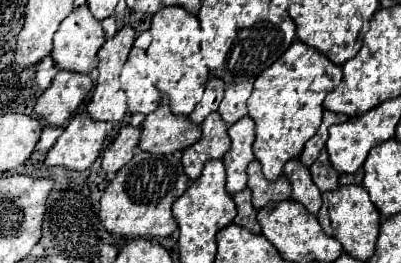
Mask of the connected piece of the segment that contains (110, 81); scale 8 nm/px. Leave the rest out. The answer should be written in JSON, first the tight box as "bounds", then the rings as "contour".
{"bounds":[88,25,134,121],"contour":[[[124,25],[112,39],[106,39],[98,53],[98,79],[92,91],[92,101],[88,103],[88,113],[96,121],[120,121],[128,111],[126,93],[118,83],[118,73],[134,45],[134,37],[134,27]]]}

